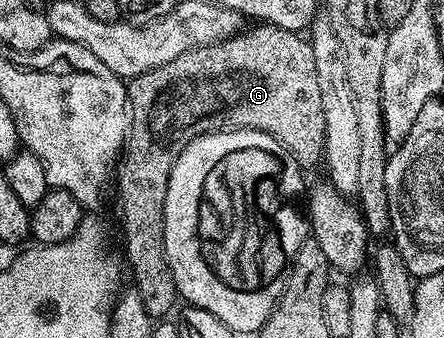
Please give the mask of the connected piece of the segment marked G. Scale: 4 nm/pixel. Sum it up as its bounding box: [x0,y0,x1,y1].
[115,22,325,318]

